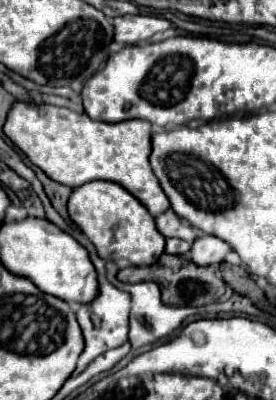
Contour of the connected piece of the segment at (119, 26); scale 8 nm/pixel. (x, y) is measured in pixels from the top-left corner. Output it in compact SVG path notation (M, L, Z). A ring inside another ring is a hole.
M119 16L113 18L115 24L115 42L139 44L149 40L153 34L169 30L171 22L155 16Z

